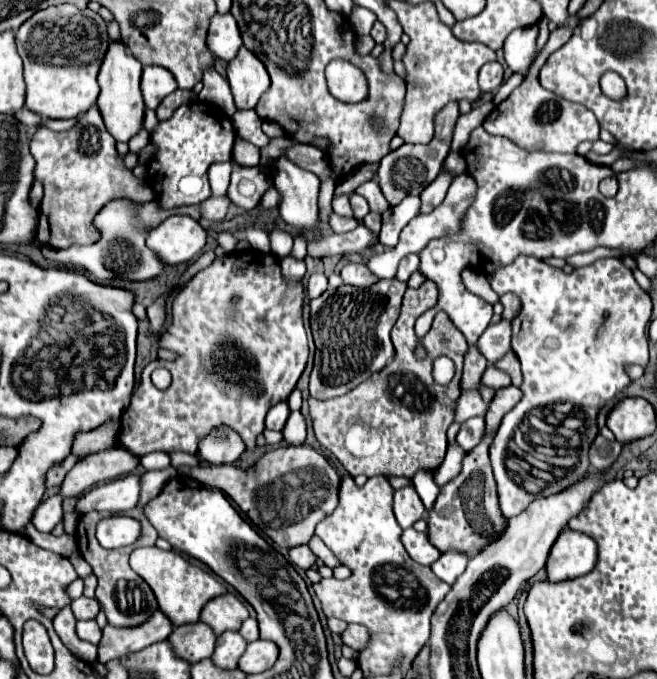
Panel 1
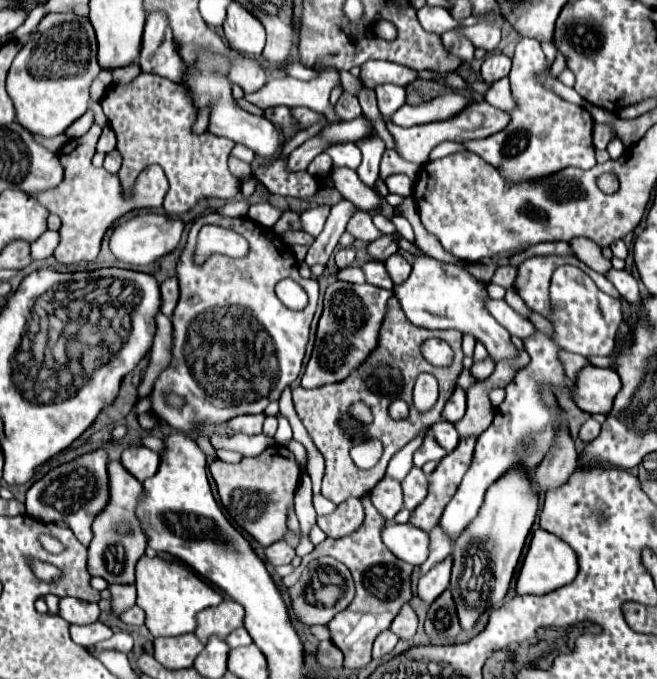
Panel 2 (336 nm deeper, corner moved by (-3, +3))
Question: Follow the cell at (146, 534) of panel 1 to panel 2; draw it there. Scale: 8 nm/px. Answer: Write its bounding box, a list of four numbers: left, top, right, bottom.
[89,461,147,583]

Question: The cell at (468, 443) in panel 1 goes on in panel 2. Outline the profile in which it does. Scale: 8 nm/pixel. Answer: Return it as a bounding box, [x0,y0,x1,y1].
[431,421,459,453]

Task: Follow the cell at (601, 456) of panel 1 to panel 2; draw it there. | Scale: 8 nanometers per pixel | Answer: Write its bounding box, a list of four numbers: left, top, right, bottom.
[579,419,601,443]

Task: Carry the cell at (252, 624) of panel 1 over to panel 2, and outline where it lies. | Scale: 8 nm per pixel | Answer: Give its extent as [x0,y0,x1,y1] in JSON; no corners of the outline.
[225,627,253,649]

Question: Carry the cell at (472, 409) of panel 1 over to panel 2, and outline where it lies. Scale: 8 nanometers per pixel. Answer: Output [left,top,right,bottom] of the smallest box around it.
[413,431,447,467]

